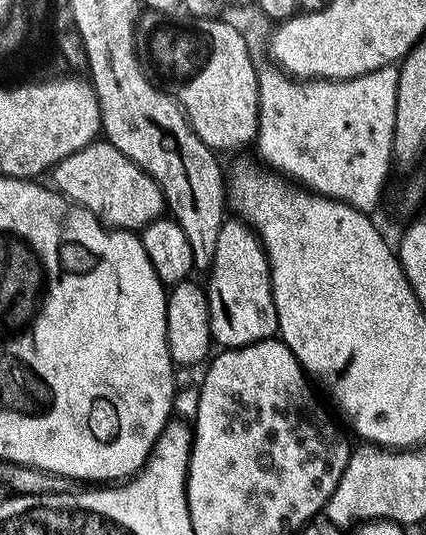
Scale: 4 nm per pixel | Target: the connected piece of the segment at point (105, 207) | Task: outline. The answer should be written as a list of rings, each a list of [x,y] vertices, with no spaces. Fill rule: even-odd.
[[[104,139],[83,147],[75,155],[67,155],[51,170],[52,188],[75,205],[94,213],[98,221],[109,229],[140,231],[166,212],[165,196],[160,186],[151,179],[123,151]]]

